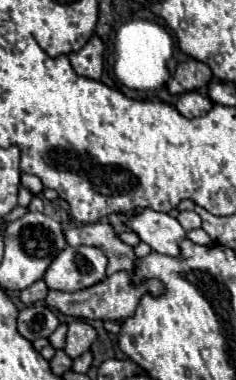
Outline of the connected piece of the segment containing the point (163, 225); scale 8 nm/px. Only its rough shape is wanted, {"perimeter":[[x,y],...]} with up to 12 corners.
{"perimeter":[[151,208],[129,212],[125,224],[167,256],[179,254],[185,230]]}

